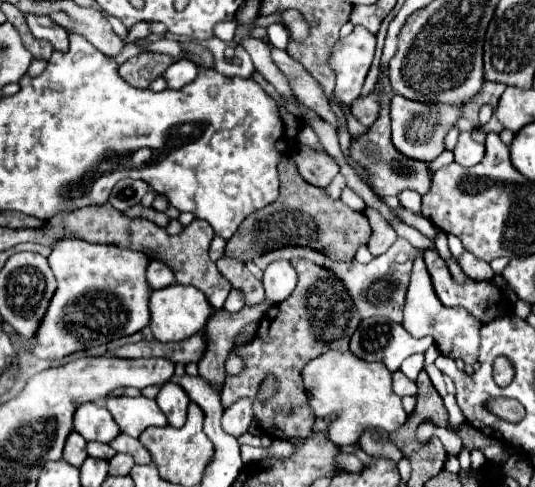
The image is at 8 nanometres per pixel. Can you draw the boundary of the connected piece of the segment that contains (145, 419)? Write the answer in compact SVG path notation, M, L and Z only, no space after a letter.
M107 396L105 408L111 412L113 420L121 428L121 432L129 436L139 436L149 426L165 426L167 418L159 410L157 402L145 396L129 398L129 396Z

